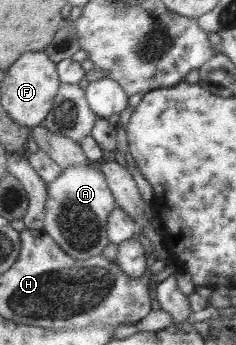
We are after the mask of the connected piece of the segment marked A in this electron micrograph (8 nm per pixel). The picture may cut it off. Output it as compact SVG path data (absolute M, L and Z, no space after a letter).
M97 164L63 168L63 172L54 181L47 183L47 190L44 233L74 259L86 260L100 255L109 244L107 222L117 205Z

